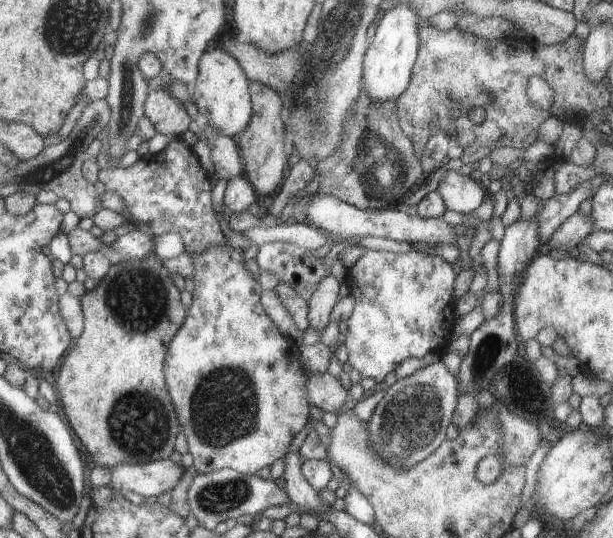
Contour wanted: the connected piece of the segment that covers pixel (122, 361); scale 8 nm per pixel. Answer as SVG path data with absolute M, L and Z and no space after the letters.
M155 253L141 259L114 261L99 285L79 299L84 315L83 332L73 341L52 378L60 412L96 465L111 470L119 463L145 464L170 458L182 429L167 391L163 369L167 347L186 317L172 275Z

